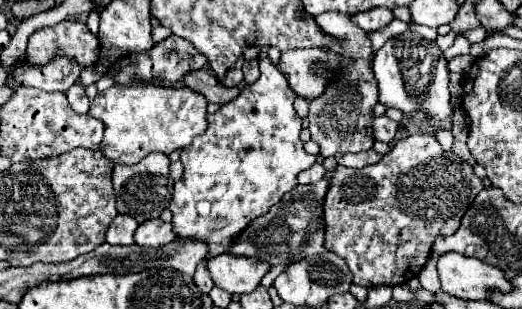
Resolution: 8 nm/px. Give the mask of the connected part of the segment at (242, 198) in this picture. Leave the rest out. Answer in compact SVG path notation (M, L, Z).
M265 51L259 53L259 81L247 85L241 95L229 103L225 103L219 111L207 115L209 127L203 135L195 137L191 145L181 149L181 161L185 165L185 173L181 181L175 181L173 199L169 201L169 211L173 213L171 225L177 239L199 239L207 243L209 253L195 269L195 283L201 291L209 293L215 283L207 271L207 261L227 253L229 243L233 243L239 237L239 231L251 223L251 219L257 219L259 215L267 213L271 205L279 203L285 193L297 187L297 173L303 169L309 169L315 163L315 155L309 155L303 151L303 143L299 139L301 133L301 119L293 109L295 93L291 91L287 79L279 75L277 67L271 63Z

